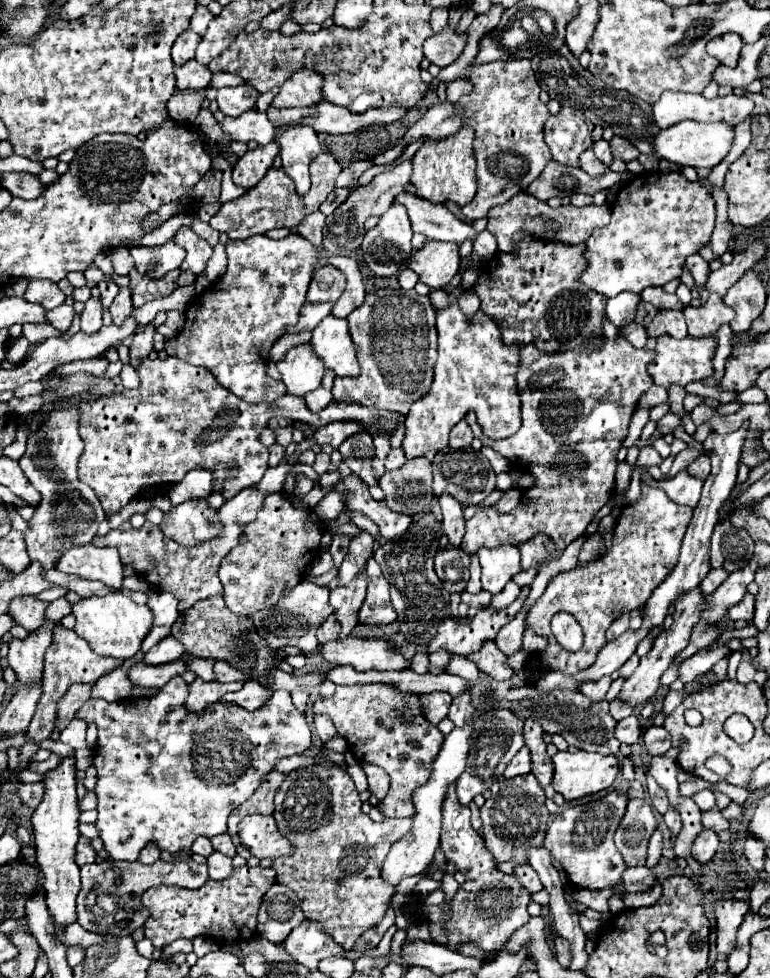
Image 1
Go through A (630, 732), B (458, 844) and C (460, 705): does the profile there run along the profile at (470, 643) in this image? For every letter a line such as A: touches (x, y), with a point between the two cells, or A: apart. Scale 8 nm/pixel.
A: apart
B: apart
C: apart

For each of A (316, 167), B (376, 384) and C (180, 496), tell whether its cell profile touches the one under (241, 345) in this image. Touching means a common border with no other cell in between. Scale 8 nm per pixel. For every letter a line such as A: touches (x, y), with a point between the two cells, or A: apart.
A: touches (247, 237)
B: apart
C: apart

